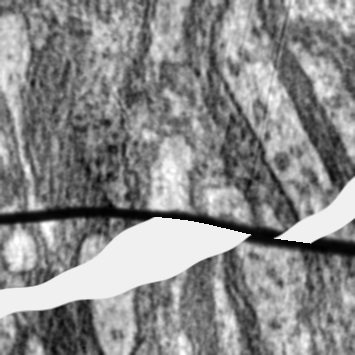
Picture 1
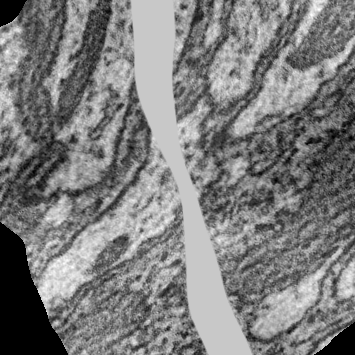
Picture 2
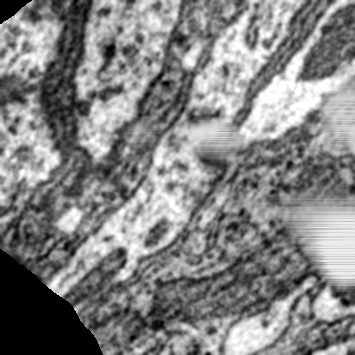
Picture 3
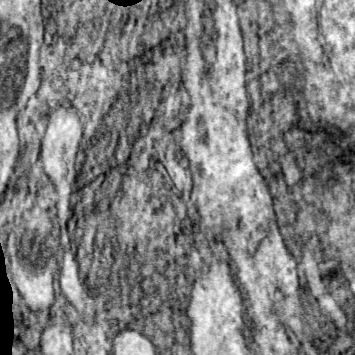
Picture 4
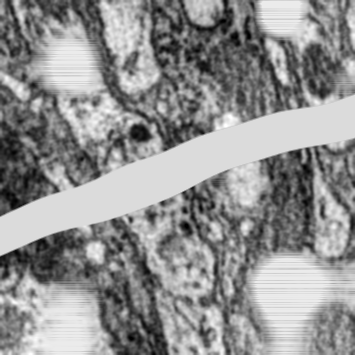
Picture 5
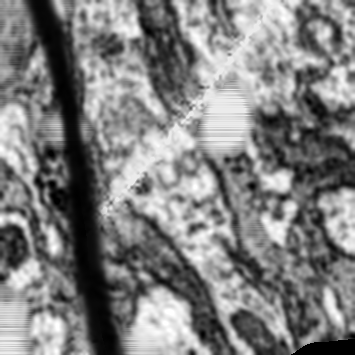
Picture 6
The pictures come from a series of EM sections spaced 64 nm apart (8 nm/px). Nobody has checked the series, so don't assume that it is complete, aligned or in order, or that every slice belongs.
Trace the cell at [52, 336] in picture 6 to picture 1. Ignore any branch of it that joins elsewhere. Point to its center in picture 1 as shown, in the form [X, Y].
[21, 255]

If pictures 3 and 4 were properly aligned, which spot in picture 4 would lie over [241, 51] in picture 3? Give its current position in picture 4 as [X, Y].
[283, 314]

